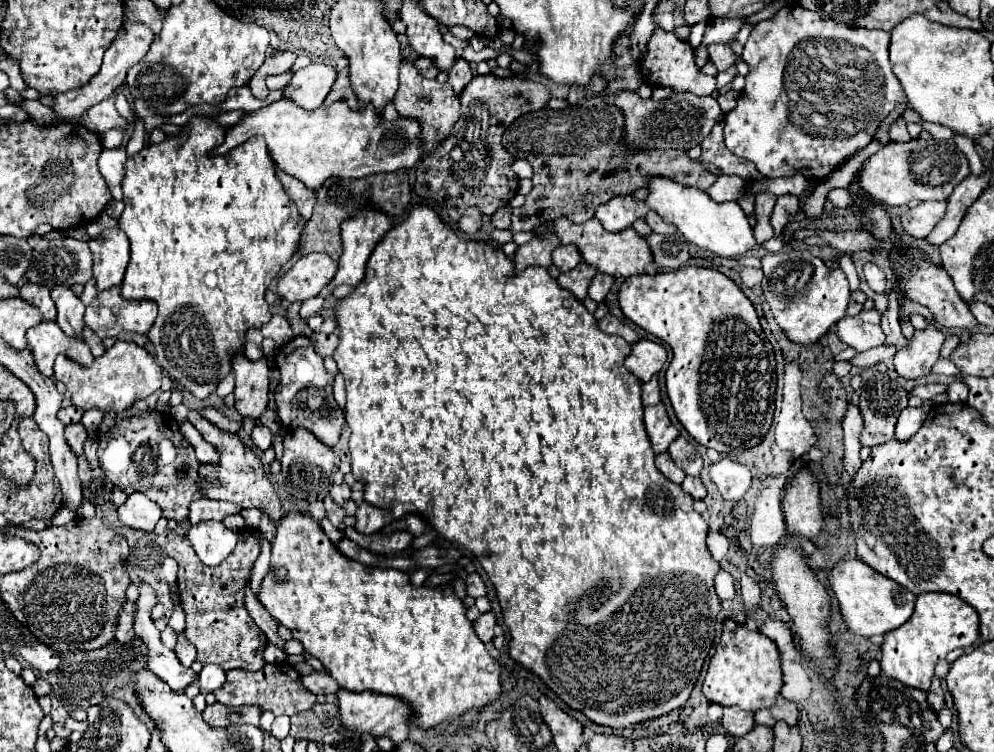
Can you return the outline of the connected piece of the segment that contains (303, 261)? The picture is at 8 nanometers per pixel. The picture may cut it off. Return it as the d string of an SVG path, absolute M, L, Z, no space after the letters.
M310 253L300 257L278 281L278 295L288 303L304 303L332 281L336 273L336 261L326 253Z

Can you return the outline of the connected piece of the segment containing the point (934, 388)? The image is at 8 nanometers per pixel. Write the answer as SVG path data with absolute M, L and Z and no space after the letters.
M928 383L928 385L916 385L912 389L912 395L920 397L920 399L934 399L936 395L944 395L946 391L948 391L948 385L932 385L932 383Z

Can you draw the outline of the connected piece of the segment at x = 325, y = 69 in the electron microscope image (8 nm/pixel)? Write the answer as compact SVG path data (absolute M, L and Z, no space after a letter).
M310 63L308 67L294 73L286 85L286 97L294 99L304 109L316 109L322 105L336 81L336 71L330 63Z

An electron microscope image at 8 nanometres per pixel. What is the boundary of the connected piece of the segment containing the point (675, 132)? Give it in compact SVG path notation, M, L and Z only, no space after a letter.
M622 89L614 95L614 103L626 113L626 143L638 149L658 147L688 151L700 145L712 127L722 121L722 111L714 97L696 97L692 93L674 93L662 101L642 101L636 92Z

